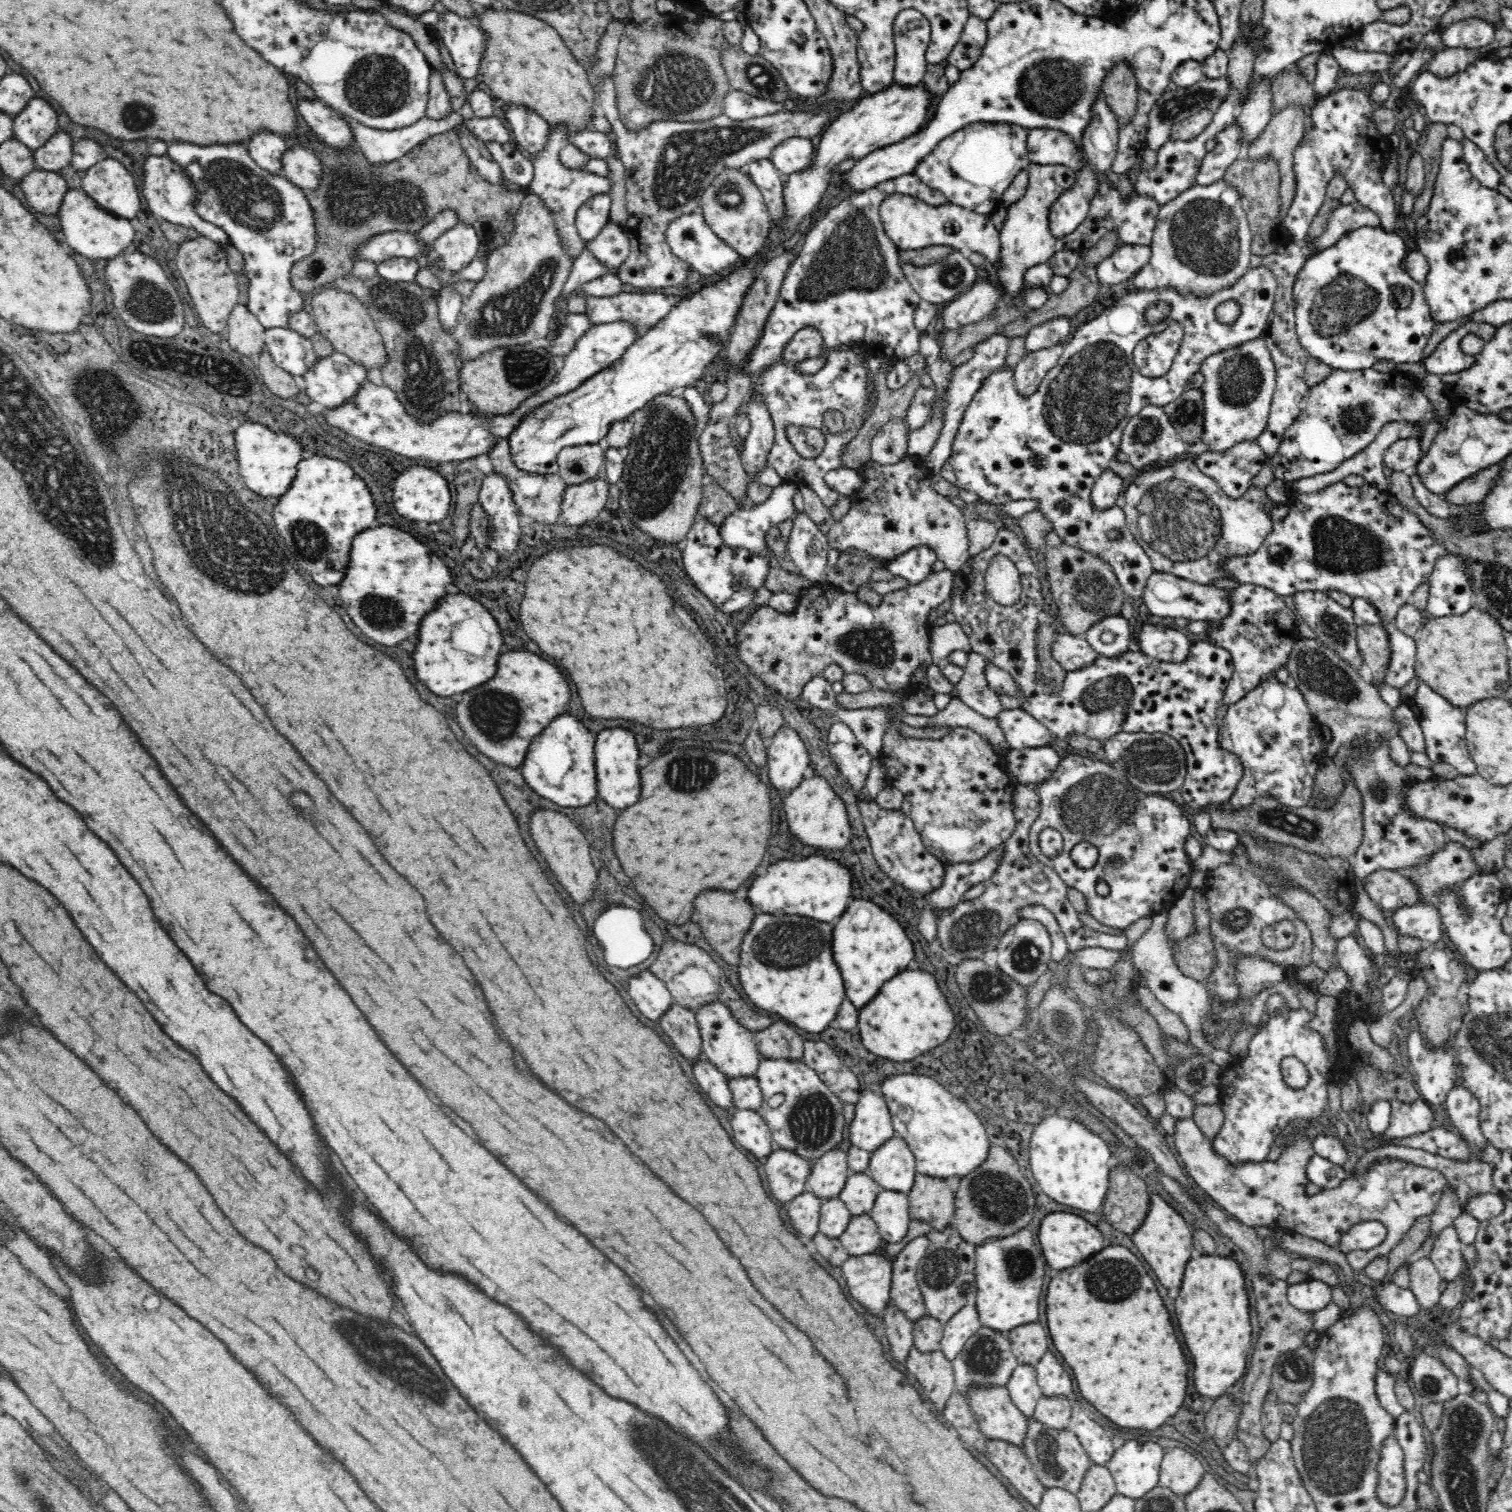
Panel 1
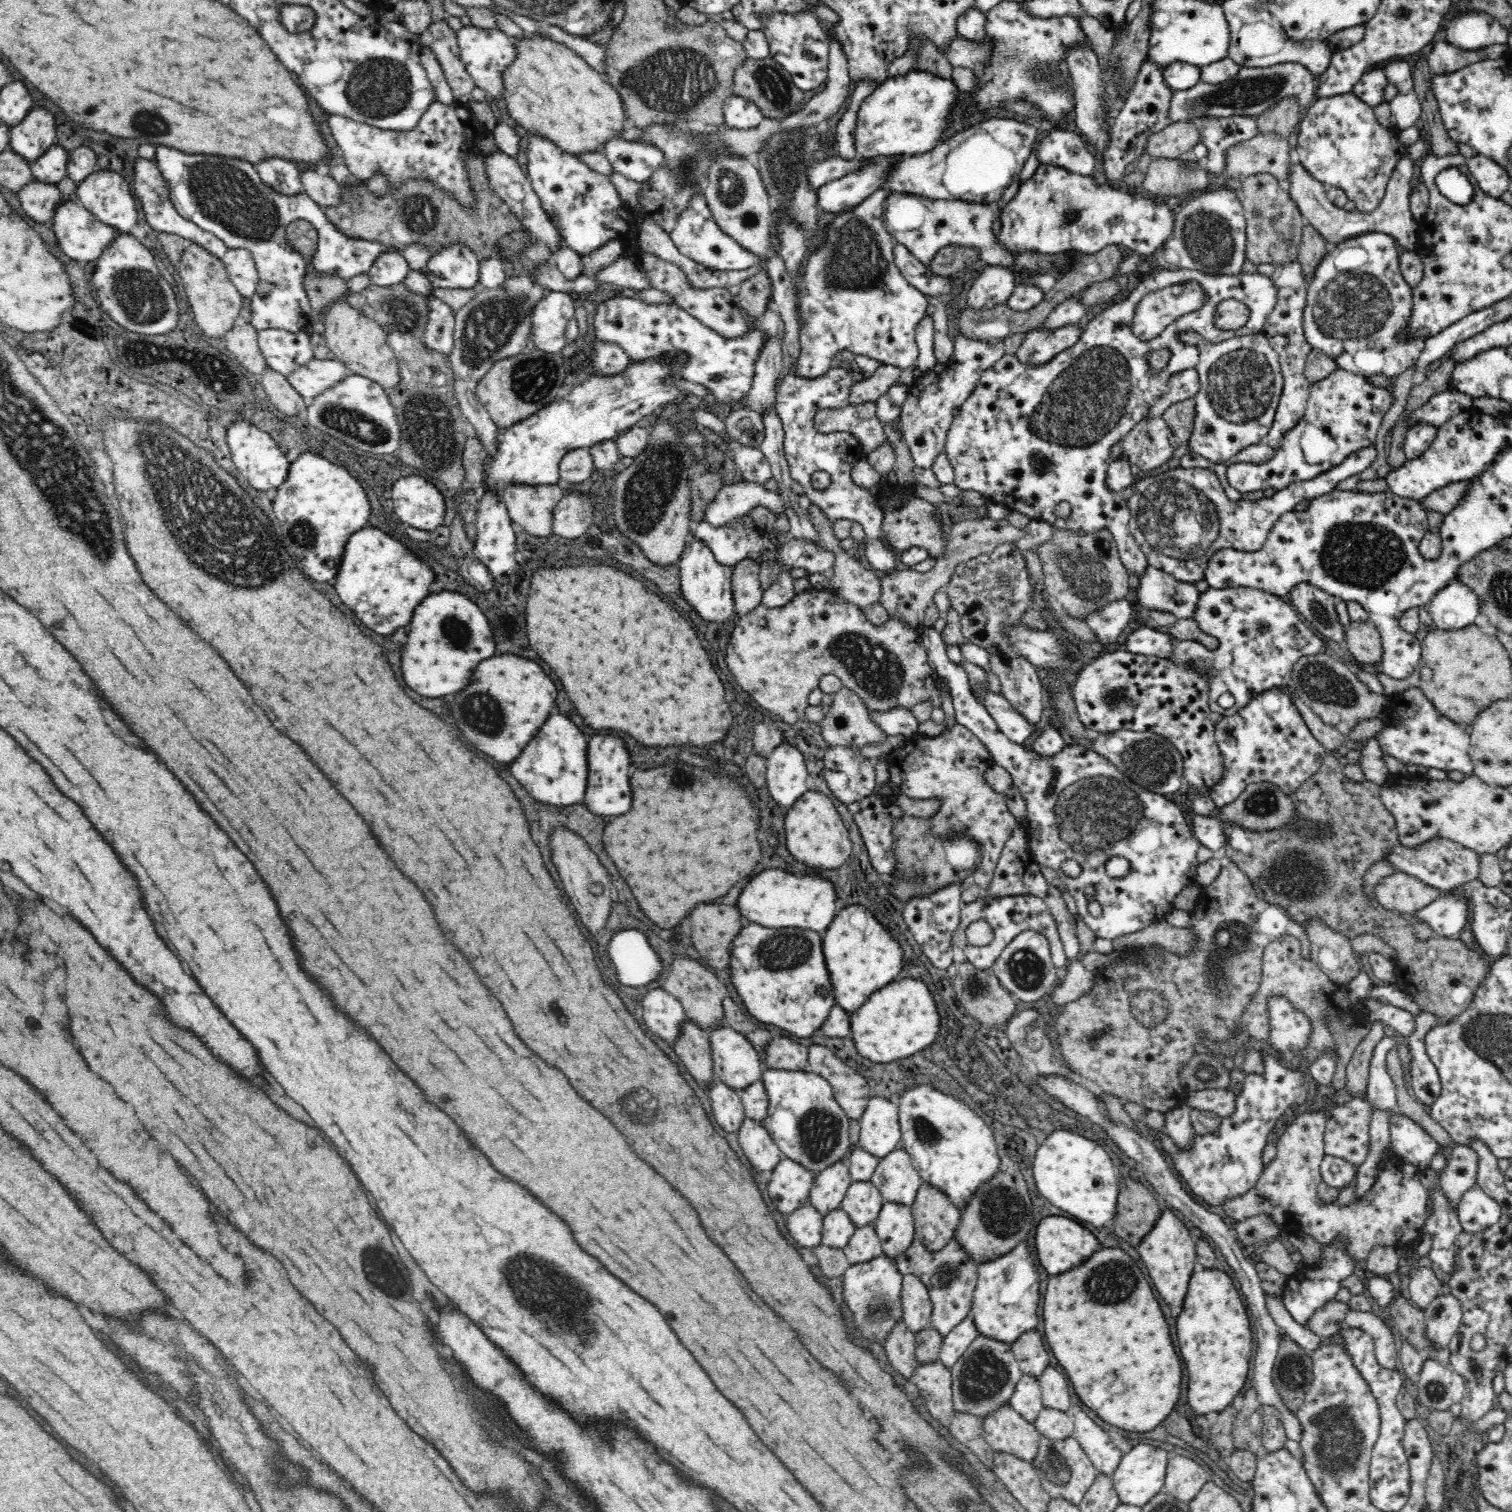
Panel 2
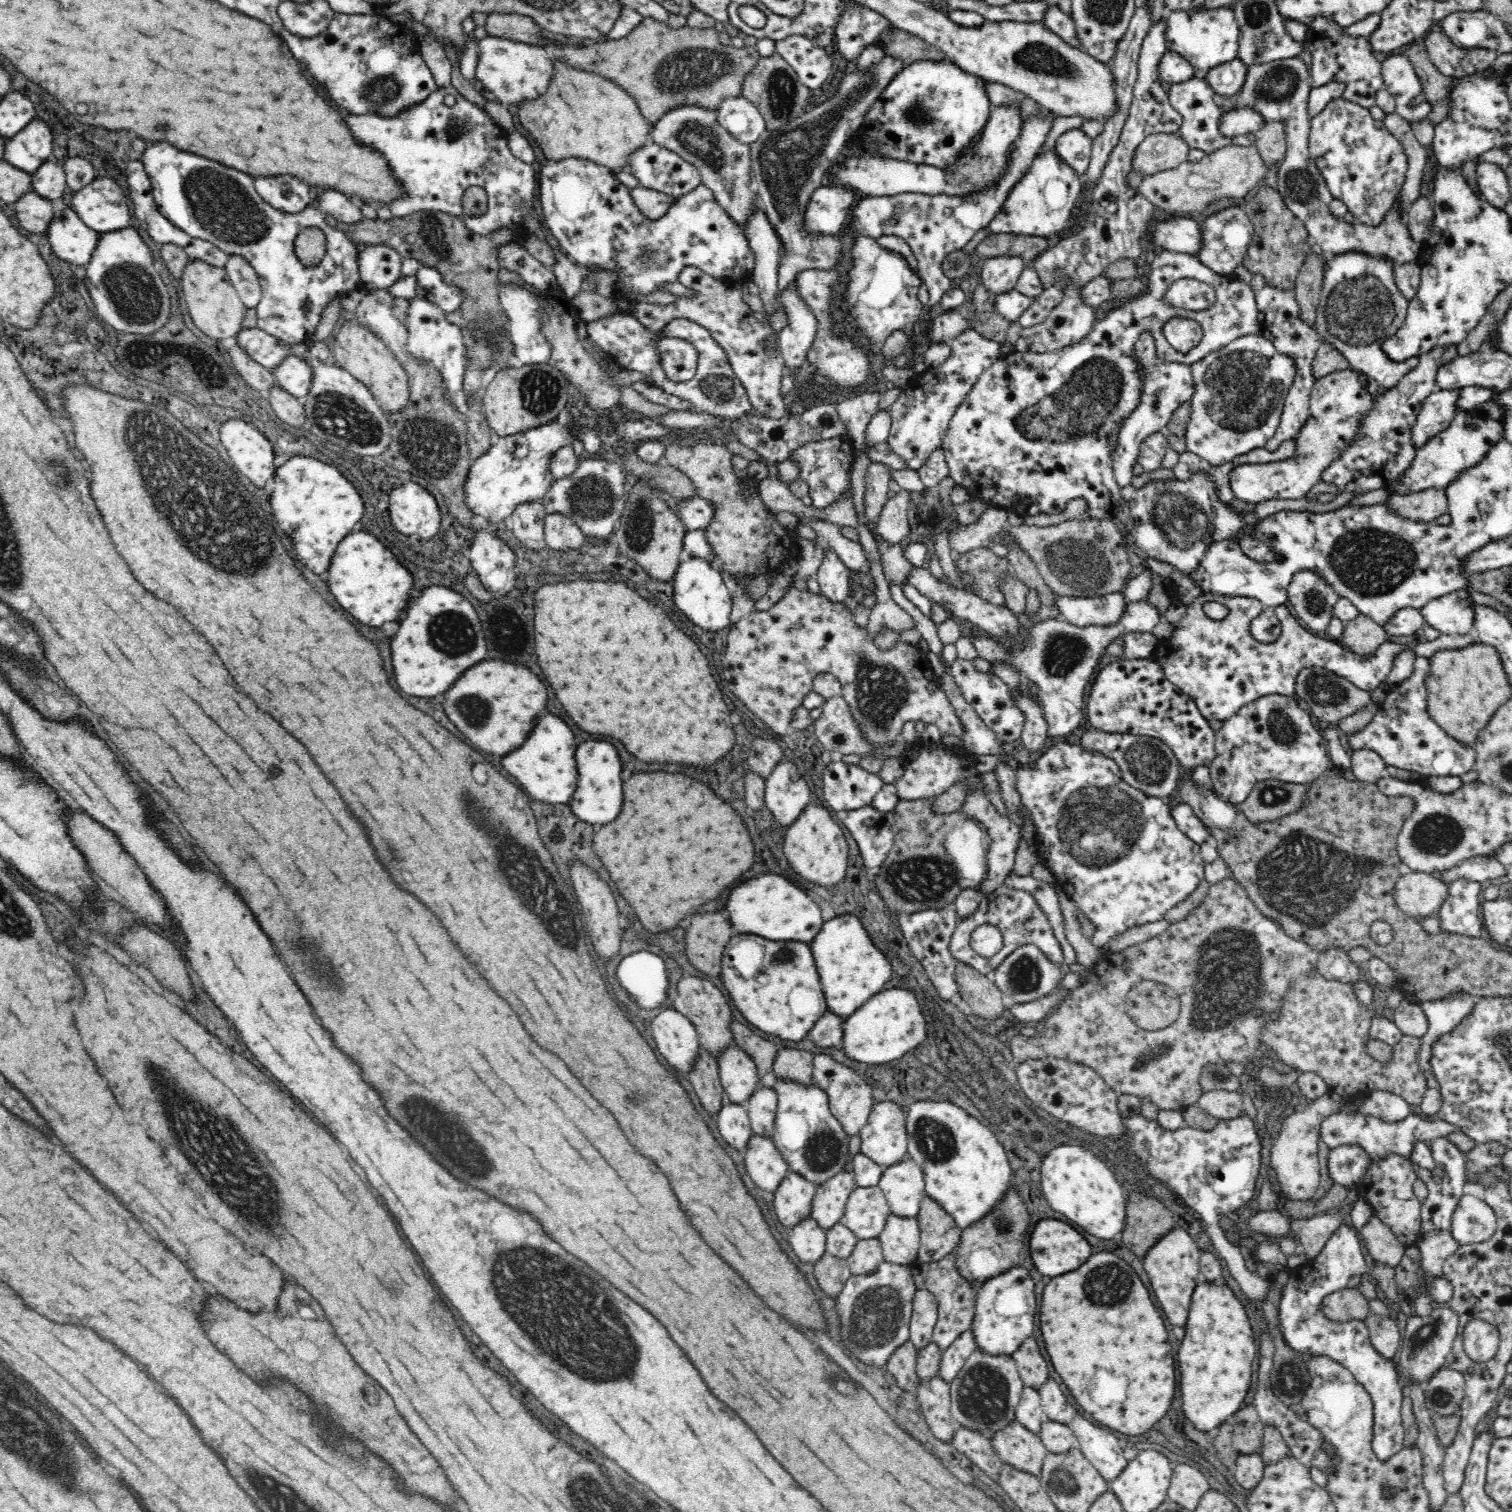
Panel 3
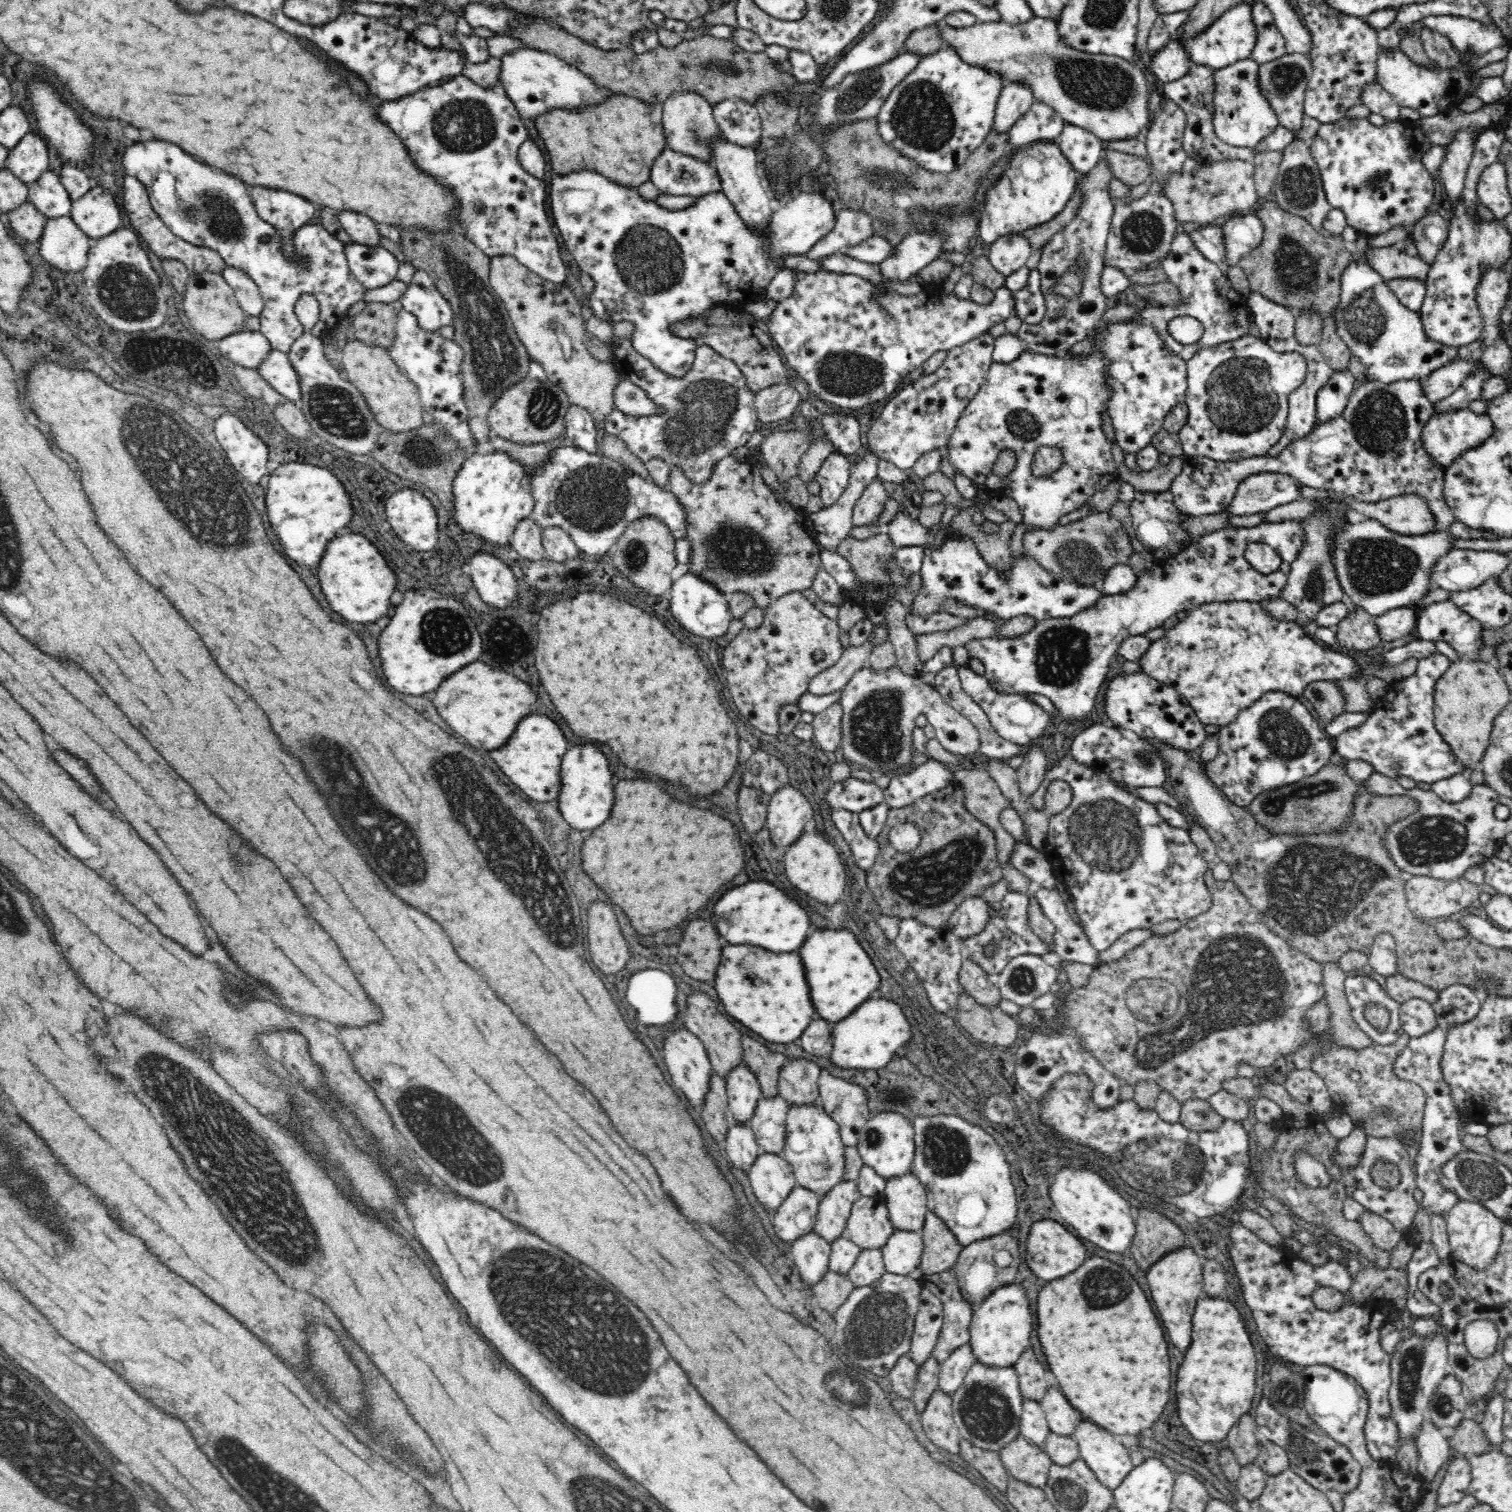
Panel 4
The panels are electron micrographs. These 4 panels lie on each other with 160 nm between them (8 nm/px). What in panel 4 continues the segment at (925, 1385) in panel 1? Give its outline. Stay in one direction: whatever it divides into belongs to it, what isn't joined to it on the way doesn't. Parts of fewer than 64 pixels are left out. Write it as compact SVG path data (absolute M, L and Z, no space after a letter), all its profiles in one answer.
M935 1390L920 1418L930 1442L949 1453L959 1454L961 1434L953 1417L953 1398L949 1394Z

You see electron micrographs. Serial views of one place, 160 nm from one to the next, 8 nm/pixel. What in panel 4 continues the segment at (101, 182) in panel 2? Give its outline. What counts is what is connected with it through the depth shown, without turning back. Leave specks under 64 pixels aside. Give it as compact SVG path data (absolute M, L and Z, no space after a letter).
M96 185L73 201L70 216L92 242L122 227L122 214L116 200L108 189Z

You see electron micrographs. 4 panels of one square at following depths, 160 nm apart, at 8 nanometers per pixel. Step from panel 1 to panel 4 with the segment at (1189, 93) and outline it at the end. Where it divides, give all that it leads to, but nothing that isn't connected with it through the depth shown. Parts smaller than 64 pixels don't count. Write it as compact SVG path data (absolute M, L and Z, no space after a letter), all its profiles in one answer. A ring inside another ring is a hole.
M1286 53L1284 56L1259 64L1259 87L1274 109L1279 124L1291 131L1296 131L1302 126L1305 117L1303 102L1305 90L1312 74L1313 64L1311 59L1300 53ZM1294 139L1282 153L1281 165L1273 184L1277 204L1294 216L1305 218L1315 229L1322 231L1324 219L1333 208L1326 200L1320 169L1310 152L1309 144ZM1393 245L1381 248L1367 247L1364 260L1368 260L1365 262L1386 281L1399 278L1418 279L1420 283L1425 284L1431 267L1421 257L1398 251Z

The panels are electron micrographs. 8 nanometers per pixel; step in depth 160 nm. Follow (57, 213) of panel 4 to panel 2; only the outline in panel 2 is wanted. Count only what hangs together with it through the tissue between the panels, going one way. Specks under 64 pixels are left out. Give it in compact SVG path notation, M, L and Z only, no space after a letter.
M52 145L50 150L31 163L34 181L57 186L67 176L68 156L69 153L62 145Z

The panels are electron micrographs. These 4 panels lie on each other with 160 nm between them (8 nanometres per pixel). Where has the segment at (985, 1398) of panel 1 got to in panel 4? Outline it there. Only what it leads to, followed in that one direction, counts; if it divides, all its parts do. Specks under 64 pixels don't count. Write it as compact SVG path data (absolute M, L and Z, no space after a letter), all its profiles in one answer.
M1018 1435L998 1453L1011 1478L1043 1490L1053 1462L1042 1448Z

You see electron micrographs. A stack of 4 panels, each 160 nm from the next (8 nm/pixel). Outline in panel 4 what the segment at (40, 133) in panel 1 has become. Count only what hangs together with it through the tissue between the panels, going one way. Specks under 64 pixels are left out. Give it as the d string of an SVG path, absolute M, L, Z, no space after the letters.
M30 132L9 150L5 167L22 182L33 183L48 171L48 147L44 138Z

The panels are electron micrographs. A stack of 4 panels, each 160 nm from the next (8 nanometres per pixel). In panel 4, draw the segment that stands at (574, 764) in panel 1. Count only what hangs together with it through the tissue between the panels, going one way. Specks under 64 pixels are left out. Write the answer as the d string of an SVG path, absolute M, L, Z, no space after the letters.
M526 716L524 720L520 720L512 740L508 740L504 748L490 752L490 758L526 796L538 802L548 802L558 798L560 762L562 762L566 748L568 748L568 742L554 720L546 716Z

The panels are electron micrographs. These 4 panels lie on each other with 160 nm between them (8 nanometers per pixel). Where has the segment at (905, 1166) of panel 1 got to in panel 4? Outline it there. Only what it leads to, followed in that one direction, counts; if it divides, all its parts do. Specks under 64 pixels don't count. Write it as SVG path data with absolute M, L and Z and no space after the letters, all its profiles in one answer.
M912 1172L887 1180L885 1190L882 1192L885 1205L888 1207L888 1219L894 1230L908 1232L923 1232L927 1207L927 1192L918 1177Z

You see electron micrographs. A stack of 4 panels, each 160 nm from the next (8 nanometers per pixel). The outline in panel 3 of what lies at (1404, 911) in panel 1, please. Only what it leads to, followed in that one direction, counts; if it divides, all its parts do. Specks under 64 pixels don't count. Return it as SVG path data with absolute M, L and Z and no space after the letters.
M1456 878L1449 885L1449 895L1437 916L1442 931L1468 938L1488 938L1480 920L1480 883Z

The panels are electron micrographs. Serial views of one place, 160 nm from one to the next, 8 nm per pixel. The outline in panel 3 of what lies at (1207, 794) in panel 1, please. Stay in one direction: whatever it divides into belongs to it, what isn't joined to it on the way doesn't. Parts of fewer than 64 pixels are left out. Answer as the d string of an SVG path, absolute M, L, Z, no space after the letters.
M1151 658L1121 659L1100 670L1092 684L1086 712L1087 720L1096 729L1111 733L1132 733L1134 736L1159 738L1186 768L1210 764L1216 756L1215 732L1198 711L1192 697L1167 682L1162 669Z

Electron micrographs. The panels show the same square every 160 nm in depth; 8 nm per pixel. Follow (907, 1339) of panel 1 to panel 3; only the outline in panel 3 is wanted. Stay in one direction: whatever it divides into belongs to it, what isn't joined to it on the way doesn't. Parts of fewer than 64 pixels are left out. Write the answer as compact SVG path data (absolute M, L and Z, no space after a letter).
M909 1340L906 1341L903 1345L900 1345L893 1353L892 1356L887 1360L886 1372L890 1373L895 1379L896 1384L904 1392L914 1392L919 1384L916 1363L917 1363L917 1354L918 1350L912 1345L912 1342Z

